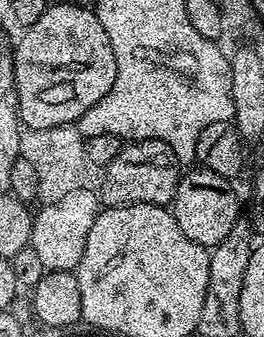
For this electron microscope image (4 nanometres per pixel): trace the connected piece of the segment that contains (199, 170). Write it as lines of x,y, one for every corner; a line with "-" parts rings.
196,167
193,173
185,172
170,206
173,219
178,227
182,227
182,235
205,247
222,243
230,234
234,221
242,213
242,205
235,199
233,186
231,180
203,167

